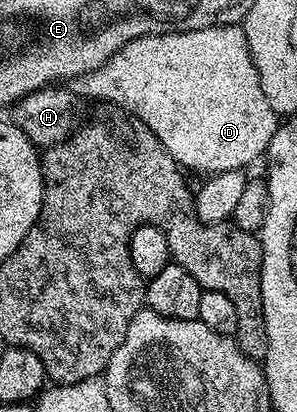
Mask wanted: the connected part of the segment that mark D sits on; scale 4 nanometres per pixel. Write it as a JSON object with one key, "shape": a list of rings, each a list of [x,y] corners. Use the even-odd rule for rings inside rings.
{"shape":[[[219,23],[216,27],[194,31],[169,31],[165,35],[144,35],[131,40],[116,51],[105,64],[79,79],[82,96],[102,99],[122,107],[122,112],[143,121],[155,137],[171,153],[182,168],[216,173],[238,171],[248,163],[264,156],[269,150],[271,137],[279,126],[279,117],[263,97],[259,73],[249,52],[244,26],[236,23]]]}

